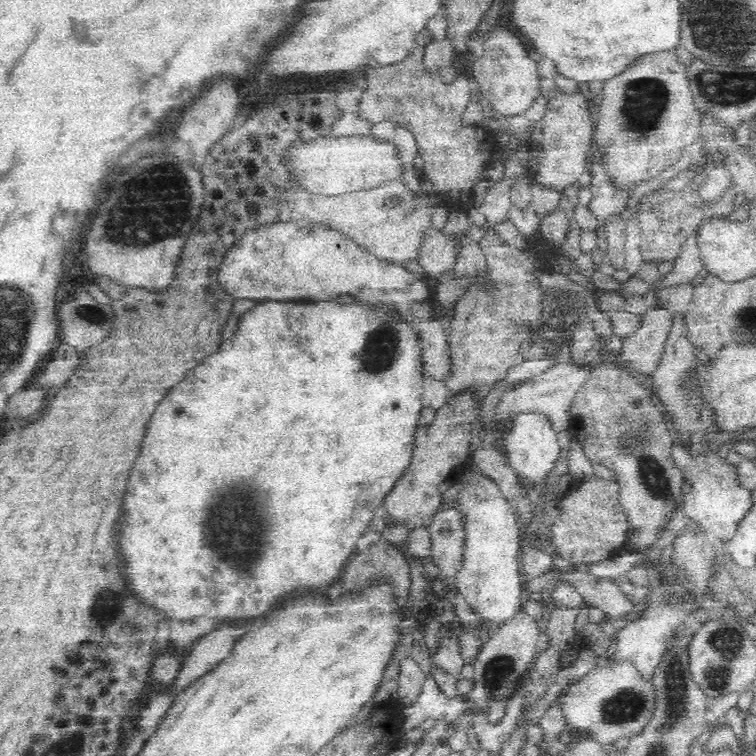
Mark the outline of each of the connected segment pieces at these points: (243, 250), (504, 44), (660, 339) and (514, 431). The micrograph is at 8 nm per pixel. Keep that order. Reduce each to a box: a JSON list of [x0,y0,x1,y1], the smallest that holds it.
[[217,219,431,322],[469,26,540,116],[617,310,671,375],[499,411,560,489]]

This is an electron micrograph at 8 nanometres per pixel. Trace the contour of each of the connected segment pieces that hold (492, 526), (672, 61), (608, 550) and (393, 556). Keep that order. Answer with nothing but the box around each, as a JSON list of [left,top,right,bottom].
[[452,461,525,637],[593,47,700,188],[543,477,628,565],[342,539,411,607]]

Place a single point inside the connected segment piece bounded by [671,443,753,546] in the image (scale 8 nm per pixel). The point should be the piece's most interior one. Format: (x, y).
(717, 502)

